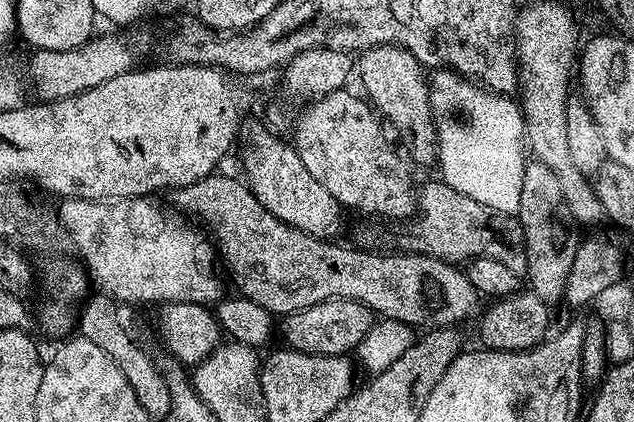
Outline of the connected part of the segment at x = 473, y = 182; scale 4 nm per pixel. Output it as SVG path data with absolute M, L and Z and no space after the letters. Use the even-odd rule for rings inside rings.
M438 70L433 76L433 103L459 104L466 115L466 125L459 132L454 128L441 129L436 161L437 167L442 167L441 179L452 186L452 190L460 190L460 194L468 194L468 198L476 198L476 202L492 206L492 210L517 213L520 186L524 186L524 170L528 163L528 152L524 147L526 126L521 107L515 101L513 104L509 95L487 90L459 78L455 72Z

